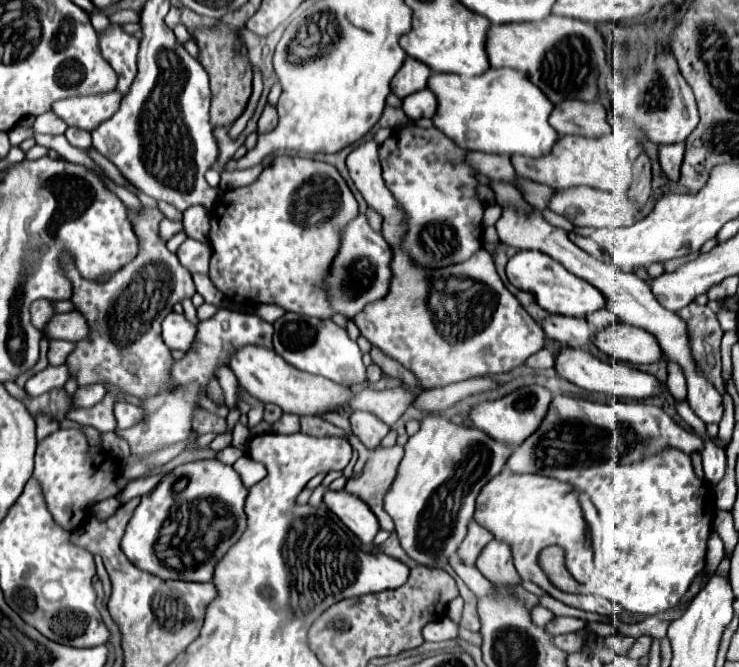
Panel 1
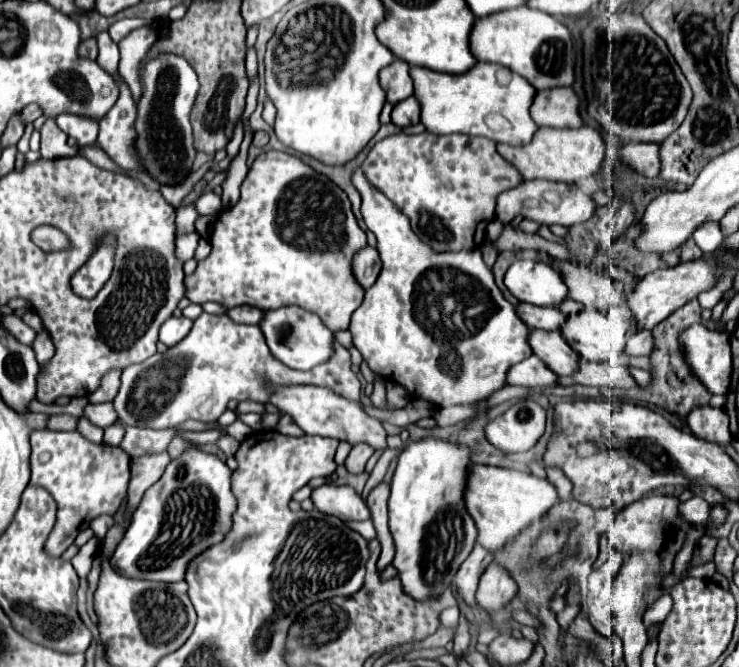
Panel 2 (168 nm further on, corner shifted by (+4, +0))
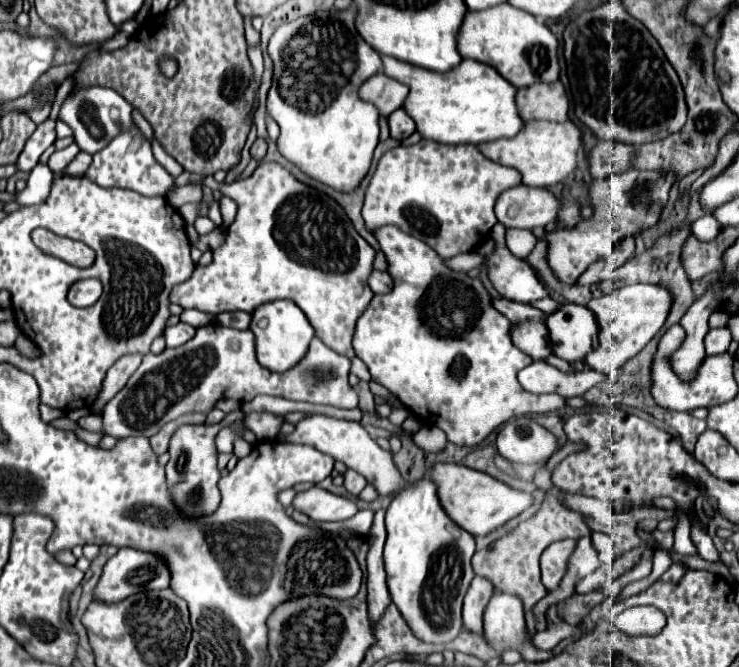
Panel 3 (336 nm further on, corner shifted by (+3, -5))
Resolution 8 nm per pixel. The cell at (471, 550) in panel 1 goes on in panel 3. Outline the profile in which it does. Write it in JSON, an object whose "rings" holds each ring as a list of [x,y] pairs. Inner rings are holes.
{"rings":[[[475,576],[463,602],[463,628],[473,634],[483,632],[483,612],[493,594],[493,584],[481,576]]]}

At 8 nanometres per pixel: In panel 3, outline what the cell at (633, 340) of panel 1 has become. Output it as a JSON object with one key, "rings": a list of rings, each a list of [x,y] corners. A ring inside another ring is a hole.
{"rings":[[[563,304],[547,316],[545,324],[553,354],[567,362],[583,360],[595,346],[599,324],[585,306]]]}

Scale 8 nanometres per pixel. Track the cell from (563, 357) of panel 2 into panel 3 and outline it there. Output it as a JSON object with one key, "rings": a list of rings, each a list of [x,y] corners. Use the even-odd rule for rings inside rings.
{"rings":[[[525,320],[511,326],[513,344],[529,354],[533,360],[545,360],[551,354],[547,340],[547,326],[543,320]]]}

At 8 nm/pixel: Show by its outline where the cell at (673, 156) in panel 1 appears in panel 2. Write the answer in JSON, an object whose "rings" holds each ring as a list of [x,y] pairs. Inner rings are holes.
{"rings":[[[626,143],[620,151],[622,161],[640,175],[658,177],[660,173],[660,145],[656,143]]]}

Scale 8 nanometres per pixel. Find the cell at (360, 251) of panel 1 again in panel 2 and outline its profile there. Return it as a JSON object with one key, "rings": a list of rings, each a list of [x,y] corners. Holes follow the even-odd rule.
{"rings":[[[362,247],[352,257],[352,273],[362,289],[370,289],[374,281],[378,279],[378,273],[382,269],[378,251],[374,247]]]}

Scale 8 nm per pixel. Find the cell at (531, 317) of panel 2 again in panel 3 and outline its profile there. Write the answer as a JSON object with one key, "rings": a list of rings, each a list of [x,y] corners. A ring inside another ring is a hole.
{"rings":[[[497,298],[493,300],[493,308],[497,308],[509,322],[521,322],[521,320],[531,320],[531,318],[539,318],[543,320],[545,314],[529,304],[519,304],[507,298]]]}

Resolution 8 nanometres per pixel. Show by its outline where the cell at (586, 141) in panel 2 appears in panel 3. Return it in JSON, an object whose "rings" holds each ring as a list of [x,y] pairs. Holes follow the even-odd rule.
{"rings":[[[529,120],[523,130],[505,140],[491,140],[481,144],[479,150],[485,158],[493,162],[501,162],[503,166],[513,166],[521,172],[523,184],[533,188],[545,188],[561,182],[569,172],[577,168],[579,152],[581,152],[581,132],[573,122],[547,122],[547,120]]]}

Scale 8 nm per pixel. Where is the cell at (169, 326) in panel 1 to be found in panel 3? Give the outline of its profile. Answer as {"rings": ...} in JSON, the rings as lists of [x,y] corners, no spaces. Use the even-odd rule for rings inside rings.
{"rings":[[[179,322],[179,324],[175,324],[175,326],[171,326],[171,328],[165,330],[165,340],[167,340],[169,348],[181,346],[187,340],[191,340],[193,336],[195,336],[195,328],[189,326],[189,324],[183,324],[183,322]]]}

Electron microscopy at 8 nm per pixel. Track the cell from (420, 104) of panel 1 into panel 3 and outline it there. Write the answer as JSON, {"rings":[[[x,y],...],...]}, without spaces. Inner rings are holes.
{"rings":[[[403,108],[393,112],[387,120],[389,120],[389,136],[395,140],[403,140],[415,132],[415,122],[407,116]]]}

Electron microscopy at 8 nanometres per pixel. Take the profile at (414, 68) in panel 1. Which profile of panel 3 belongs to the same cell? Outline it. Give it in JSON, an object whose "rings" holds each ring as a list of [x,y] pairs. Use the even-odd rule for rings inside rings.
{"rings":[[[377,72],[369,80],[365,80],[365,84],[361,84],[359,94],[361,94],[361,100],[377,106],[381,116],[389,116],[391,112],[403,106],[409,94],[409,88],[397,80],[391,80],[383,72]]]}

